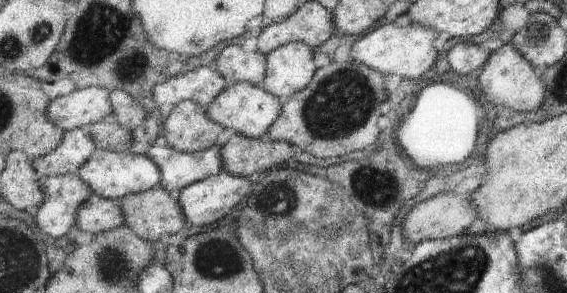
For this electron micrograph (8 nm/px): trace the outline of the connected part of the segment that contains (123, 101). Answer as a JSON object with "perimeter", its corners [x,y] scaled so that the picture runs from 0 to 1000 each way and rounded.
{"perimeter":[[[201,307],[194,324],[199,365],[199,396],[213,430],[224,444],[240,440],[250,427],[250,413],[263,392],[243,338],[236,338],[219,307]]]}

